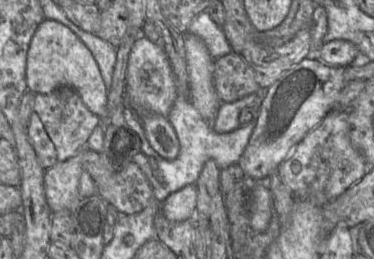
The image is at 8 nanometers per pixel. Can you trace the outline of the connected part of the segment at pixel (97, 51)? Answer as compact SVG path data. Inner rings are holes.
M68 19L69 29L72 30L88 47L94 56L101 72L106 89L110 90L117 60L117 48L101 39L96 34L86 32Z

